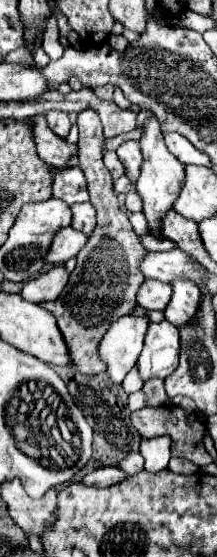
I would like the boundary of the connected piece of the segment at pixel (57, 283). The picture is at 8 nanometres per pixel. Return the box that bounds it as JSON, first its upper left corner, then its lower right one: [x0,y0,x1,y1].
[21,266,69,304]

